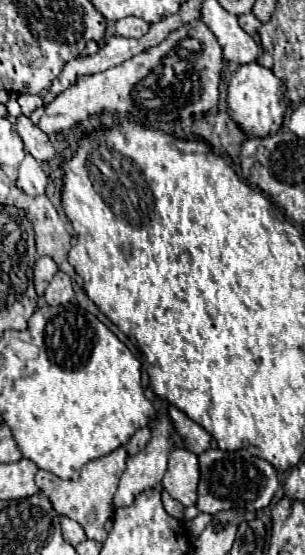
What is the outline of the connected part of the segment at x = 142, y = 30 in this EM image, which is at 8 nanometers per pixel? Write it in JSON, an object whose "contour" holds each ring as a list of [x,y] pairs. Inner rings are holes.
{"contour":[[[123,17],[117,21],[117,35],[121,35],[121,37],[139,39],[147,33],[147,29],[149,29],[149,23],[145,23],[139,17]]]}

